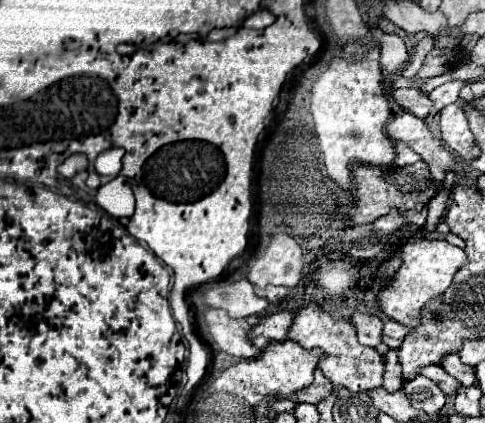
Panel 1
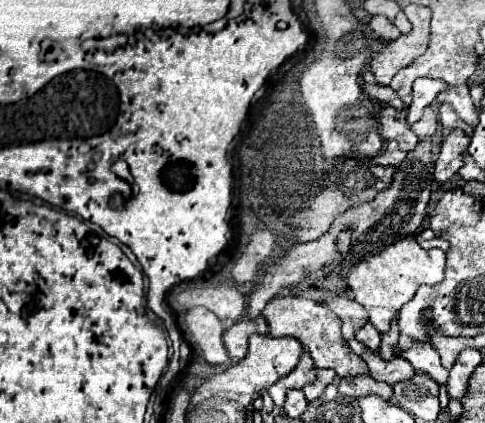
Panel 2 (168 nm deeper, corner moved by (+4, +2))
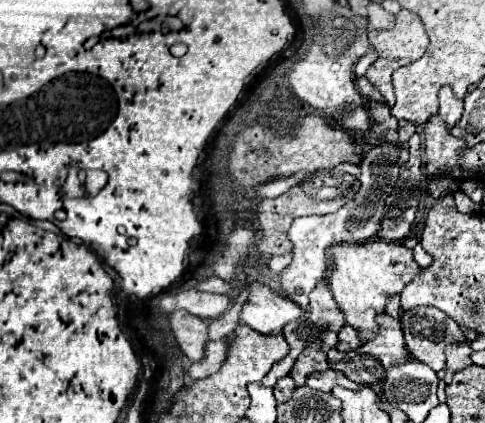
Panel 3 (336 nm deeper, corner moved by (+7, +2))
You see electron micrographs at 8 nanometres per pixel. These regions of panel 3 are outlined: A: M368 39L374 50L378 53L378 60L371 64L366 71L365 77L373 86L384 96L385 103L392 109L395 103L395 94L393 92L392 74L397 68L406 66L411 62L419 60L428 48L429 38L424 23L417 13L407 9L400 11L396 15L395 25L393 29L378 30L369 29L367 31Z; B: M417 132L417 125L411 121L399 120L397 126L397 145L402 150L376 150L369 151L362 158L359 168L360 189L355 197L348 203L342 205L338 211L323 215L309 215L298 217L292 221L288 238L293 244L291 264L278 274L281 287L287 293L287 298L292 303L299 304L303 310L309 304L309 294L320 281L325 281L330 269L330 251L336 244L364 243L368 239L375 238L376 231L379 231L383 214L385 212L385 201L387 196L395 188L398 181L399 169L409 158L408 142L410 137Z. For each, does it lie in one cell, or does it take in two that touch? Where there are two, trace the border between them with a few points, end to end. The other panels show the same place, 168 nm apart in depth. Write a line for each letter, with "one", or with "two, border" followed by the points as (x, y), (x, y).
A: one
B: one

